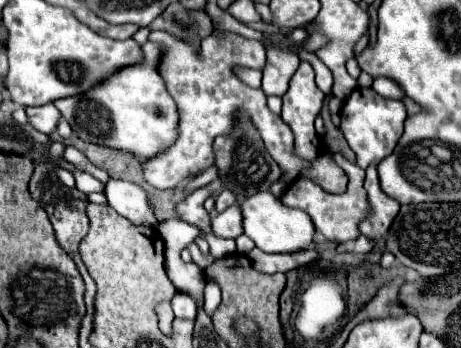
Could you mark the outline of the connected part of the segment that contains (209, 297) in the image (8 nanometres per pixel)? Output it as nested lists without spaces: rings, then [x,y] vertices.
[[[204,273],[204,281],[206,281],[206,285],[204,285],[204,309],[208,315],[212,315],[220,303],[220,289],[213,280],[208,279],[206,273]]]

